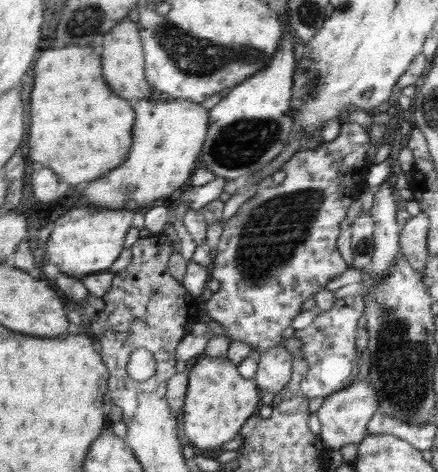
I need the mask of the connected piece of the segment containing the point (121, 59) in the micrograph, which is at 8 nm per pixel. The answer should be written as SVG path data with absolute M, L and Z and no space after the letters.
M124 18L116 28L103 38L104 47L104 72L108 78L108 84L116 94L128 98L128 100L138 100L149 98L154 94L147 73L147 54L144 46L143 35L139 23L133 22L130 18Z

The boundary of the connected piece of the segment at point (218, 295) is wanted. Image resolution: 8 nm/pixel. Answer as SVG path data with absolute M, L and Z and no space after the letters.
M346 119L341 123L340 128L341 132L334 141L324 142L315 150L306 151L302 149L294 153L288 162L284 162L280 170L276 170L274 174L270 174L270 176L262 180L258 185L256 194L245 204L242 204L242 207L236 212L235 216L230 218L223 226L223 232L218 243L218 252L213 259L213 265L209 272L210 279L216 279L220 282L220 288L206 301L205 312L207 312L207 315L210 316L212 320L224 326L224 332L226 332L226 338L229 343L234 341L244 342L244 344L248 344L248 346L252 346L256 351L261 352L280 345L283 342L283 338L281 338L280 335L292 324L292 320L298 316L298 313L302 311L302 304L304 304L310 296L314 296L316 292L324 289L324 286L328 285L330 280L337 278L350 268L344 259L342 259L340 252L338 252L336 240L338 234L340 234L340 222L347 217L347 211L352 202L359 200L362 192L366 190L367 184L365 177L369 167L373 164L367 160L367 154L371 150L369 132L358 123L351 123Z

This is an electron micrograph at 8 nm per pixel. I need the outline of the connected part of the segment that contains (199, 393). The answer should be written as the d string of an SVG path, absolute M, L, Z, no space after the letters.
M200 355L190 368L190 390L183 408L185 434L190 444L214 454L222 444L236 438L246 422L254 417L254 411L262 404L262 391L253 380L242 378L234 363L224 356Z

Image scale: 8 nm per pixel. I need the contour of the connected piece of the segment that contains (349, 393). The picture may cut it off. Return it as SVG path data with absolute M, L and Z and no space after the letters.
M369 379L356 380L350 386L325 397L317 412L321 424L321 433L318 437L330 451L340 450L345 444L360 444L364 436L369 434L368 422L377 411L379 411L378 394L372 388L372 382Z

